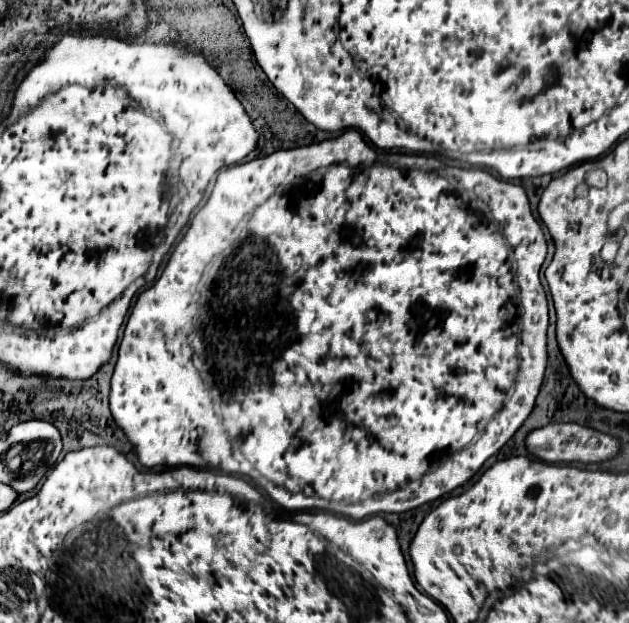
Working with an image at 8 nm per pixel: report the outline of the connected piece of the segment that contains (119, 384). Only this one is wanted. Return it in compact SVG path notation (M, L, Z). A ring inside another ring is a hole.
M347 129L337 139L327 139L323 143L313 143L313 145L307 145L307 147L295 147L295 149L275 151L273 155L259 157L259 159L253 159L253 161L247 161L247 163L241 163L241 165L233 165L233 167L227 167L227 169L221 169L219 171L209 201L193 217L193 221L191 221L191 225L189 225L183 241L171 253L165 271L161 273L161 277L147 291L143 291L139 295L139 299L135 303L135 309L131 311L131 315L127 319L127 325L125 325L125 331L123 331L123 339L121 339L121 345L119 345L119 359L117 359L117 365L115 365L113 379L111 379L111 397L109 397L111 413L115 417L115 423L125 431L125 435L129 437L129 441L135 445L137 455L139 455L139 461L145 467L159 467L159 465L161 467L177 467L179 465L179 467L199 467L199 469L203 469L207 465L207 461L211 461L207 467L254 480L258 488L267 491L273 501L277 501L281 507L285 507L289 511L295 511L295 509L321 509L321 511L349 515L353 519L365 519L365 517L377 515L377 513L403 513L403 511L415 509L415 507L419 507L423 503L435 501L435 499L439 499L445 493L451 493L453 489L457 489L459 485L463 485L465 481L469 481L479 471L479 467L513 437L513 433L523 425L523 421L533 411L535 397L537 397L539 387L543 383L543 373L545 373L545 365L547 365L548 361L545 345L547 345L549 311L547 295L545 295L545 289L543 289L541 279L539 279L539 269L541 269L541 265L545 261L545 255L547 255L547 241L545 241L545 235L541 231L541 225L535 221L535 217L533 217L533 213L529 209L529 199L527 199L523 187L513 185L513 183L507 183L507 181L499 181L491 173L487 173L483 169L475 169L475 167L471 167L471 169L459 169L459 167L455 167L455 171L451 170L451 168L446 169L446 166L443 163L441 164L437 158L432 160L433 168L431 168L430 155L418 155L419 159L425 159L426 161L422 165L417 164L403 167L405 163L399 165L395 161L395 157L393 157L393 161L387 161L387 159L381 161L379 159L379 163L355 163L355 151L373 151L373 149L365 143L358 131L355 131L355 129ZM511 249L513 249L515 261L517 261L517 283L519 283L519 287L515 287L515 263L511 263ZM215 271L217 271L217 275L221 271L239 273L239 281L235 283L231 279L231 287L227 291L225 289L225 283L219 283L219 277L215 275ZM197 303L199 303L199 319L197 319L197 323L194 325L193 317L197 313ZM201 377L203 379L219 377L219 381L211 381L211 389L205 389Z

